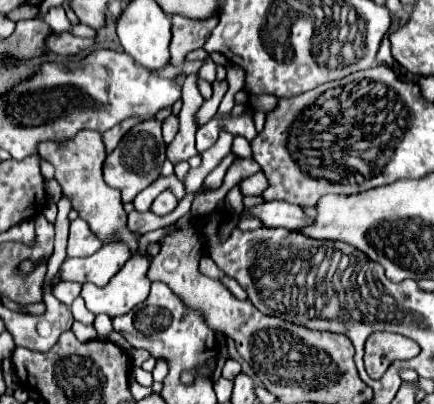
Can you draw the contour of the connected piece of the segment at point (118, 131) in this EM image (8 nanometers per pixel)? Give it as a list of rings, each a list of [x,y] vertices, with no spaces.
[[[127,120],[127,122],[123,122],[123,124],[111,128],[111,130],[107,130],[107,132],[103,134],[103,144],[105,144],[107,154],[111,154],[111,152],[117,148],[117,144],[119,144],[121,138],[125,136],[125,132],[127,132],[129,128],[133,128],[135,122],[137,122],[137,120]]]

